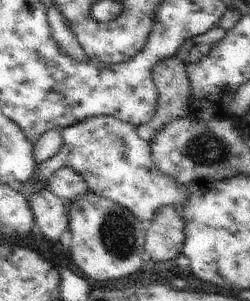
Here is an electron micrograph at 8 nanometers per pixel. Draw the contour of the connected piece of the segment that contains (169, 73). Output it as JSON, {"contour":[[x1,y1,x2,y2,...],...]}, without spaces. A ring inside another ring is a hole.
{"contour":[[176,56,154,66,153,80,158,90,158,101,154,117,137,126,140,139,151,142,163,127,190,112,191,87,185,66]]}

